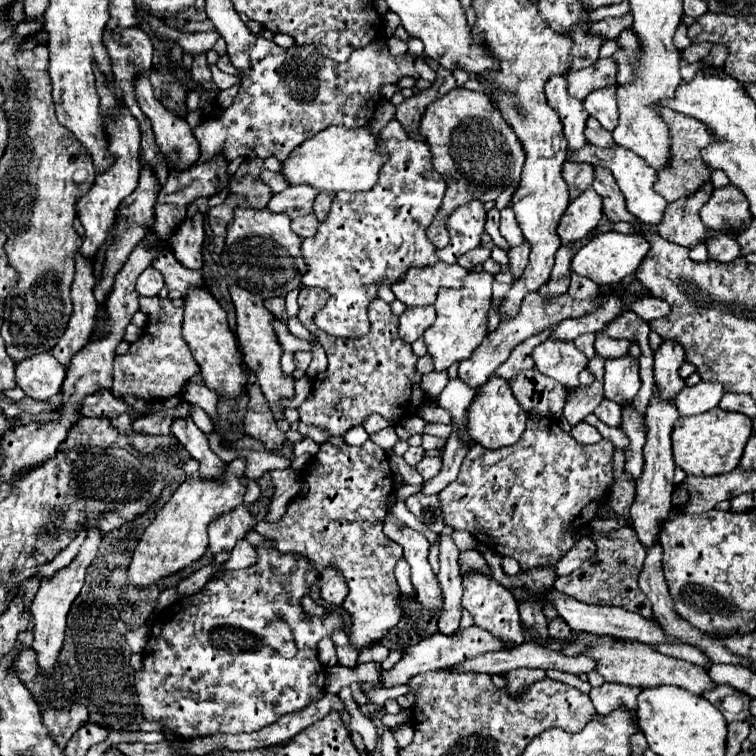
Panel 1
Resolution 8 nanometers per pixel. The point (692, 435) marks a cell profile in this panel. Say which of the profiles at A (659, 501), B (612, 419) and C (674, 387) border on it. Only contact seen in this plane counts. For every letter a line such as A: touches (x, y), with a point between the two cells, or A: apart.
A: touches (671, 442)
B: apart
C: apart

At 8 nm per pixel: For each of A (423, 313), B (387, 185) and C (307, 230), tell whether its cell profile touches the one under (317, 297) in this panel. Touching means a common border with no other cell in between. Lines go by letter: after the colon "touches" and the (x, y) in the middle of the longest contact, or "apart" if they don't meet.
A: touches (399, 334)
B: touches (323, 308)
C: apart

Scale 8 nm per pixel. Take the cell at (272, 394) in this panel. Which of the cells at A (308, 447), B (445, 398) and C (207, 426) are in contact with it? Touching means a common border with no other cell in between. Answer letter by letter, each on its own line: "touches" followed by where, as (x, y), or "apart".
A: apart
B: apart
C: apart

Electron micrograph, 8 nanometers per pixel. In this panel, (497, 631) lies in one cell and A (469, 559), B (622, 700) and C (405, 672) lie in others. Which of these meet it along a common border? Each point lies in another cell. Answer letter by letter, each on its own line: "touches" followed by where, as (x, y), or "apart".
A: touches (479, 573)
B: apart
C: touches (491, 634)

